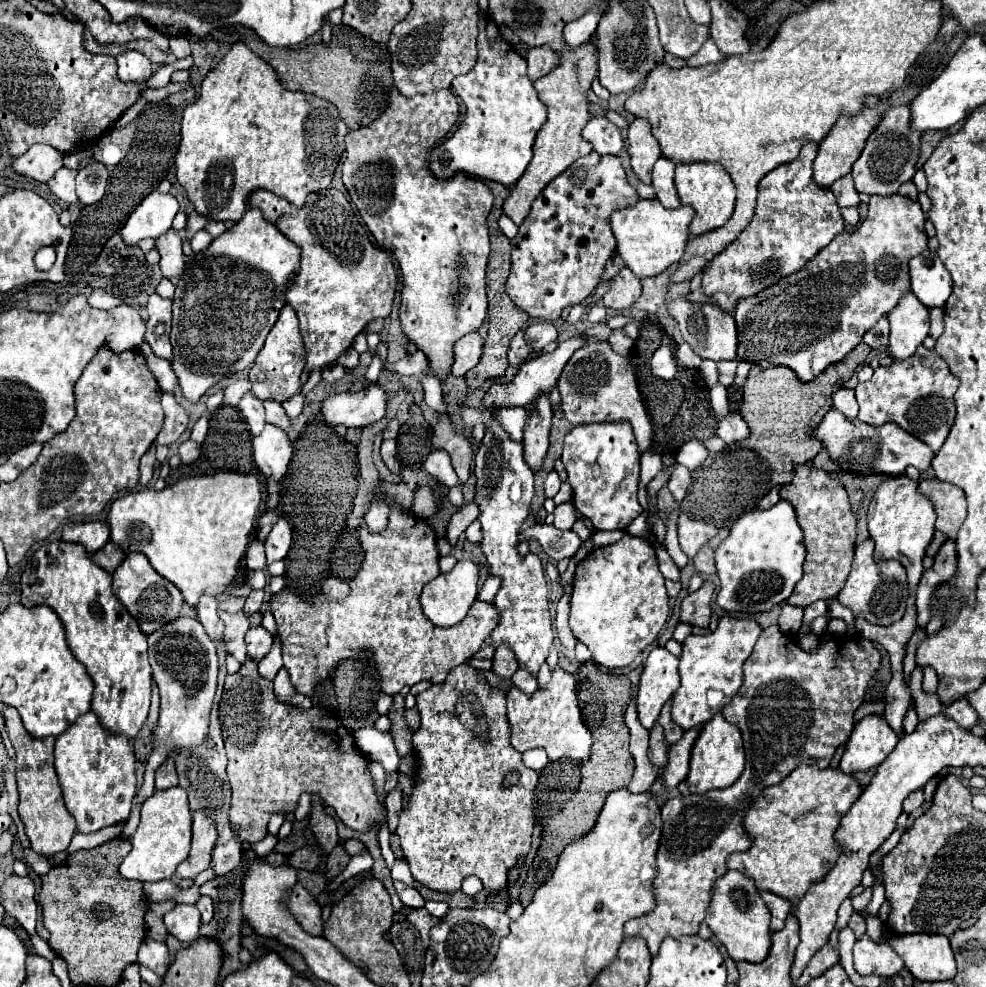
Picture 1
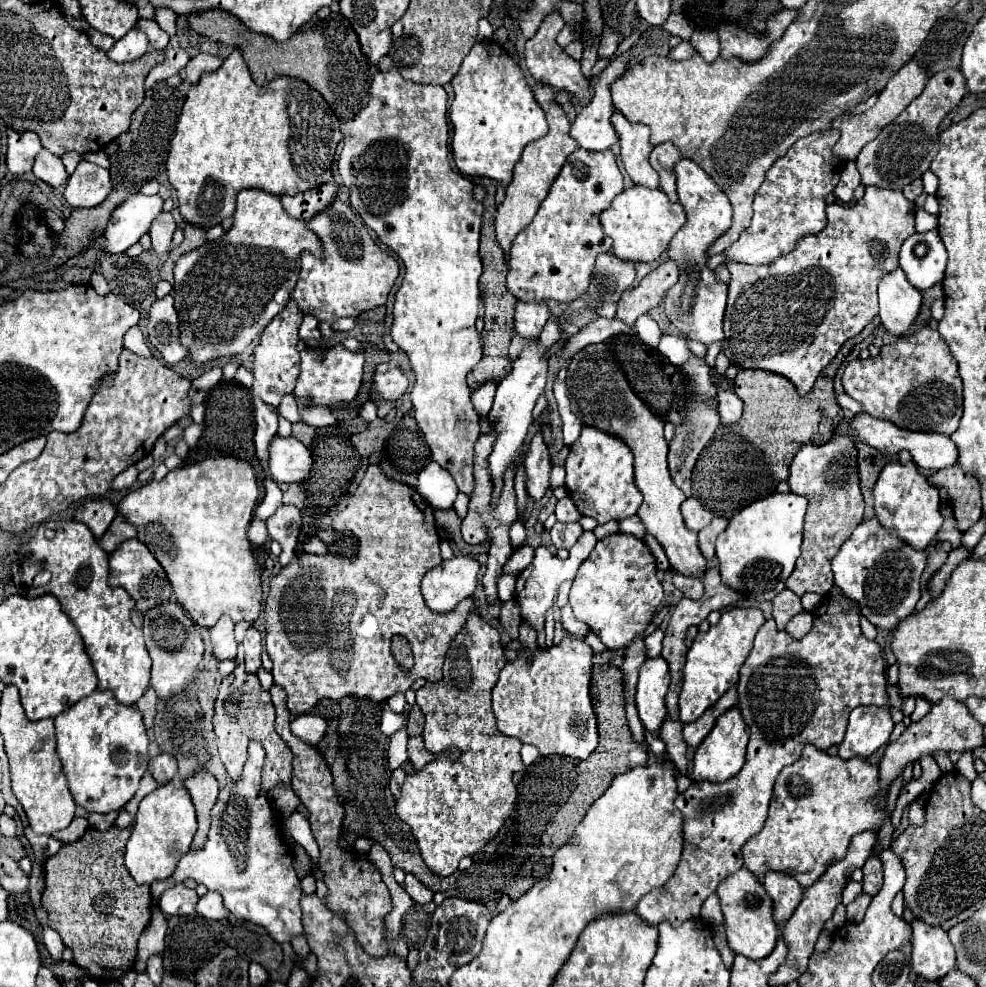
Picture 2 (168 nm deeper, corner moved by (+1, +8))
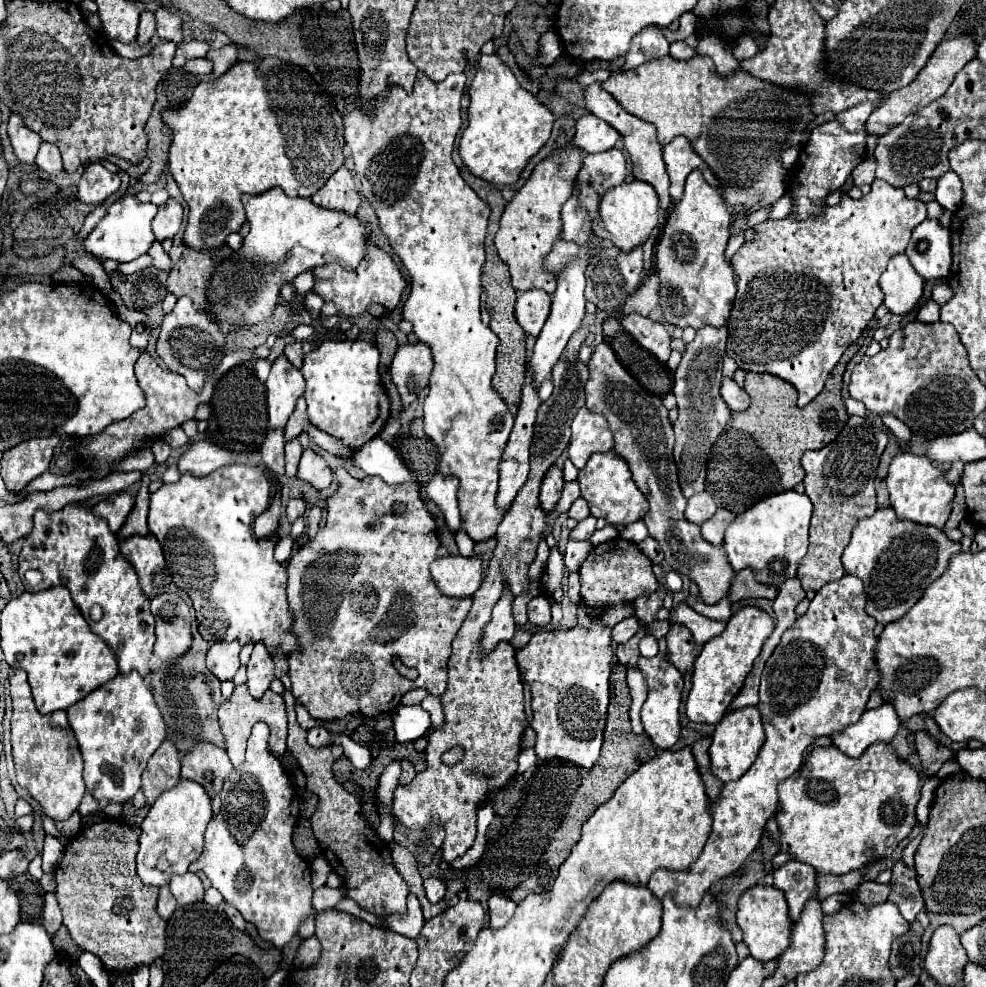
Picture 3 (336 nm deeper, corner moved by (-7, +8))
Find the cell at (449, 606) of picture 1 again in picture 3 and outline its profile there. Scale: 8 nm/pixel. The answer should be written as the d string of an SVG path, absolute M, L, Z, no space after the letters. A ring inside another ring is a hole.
M447 555L431 563L437 587L451 597L471 597L483 583L483 561L479 557Z

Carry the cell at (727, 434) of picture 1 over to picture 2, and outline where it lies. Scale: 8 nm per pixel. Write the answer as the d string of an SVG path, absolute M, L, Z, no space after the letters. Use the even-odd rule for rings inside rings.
M719 391L717 411L719 411L719 417L721 417L721 425L725 425L725 427L735 425L741 419L741 409L743 409L743 403L735 393Z

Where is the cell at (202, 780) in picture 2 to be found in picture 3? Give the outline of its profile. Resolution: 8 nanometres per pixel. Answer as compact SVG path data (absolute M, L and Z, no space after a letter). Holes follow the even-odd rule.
M195 743L195 747L183 755L181 765L181 777L197 781L209 795L219 795L225 777L233 769L225 749L215 747L215 743Z

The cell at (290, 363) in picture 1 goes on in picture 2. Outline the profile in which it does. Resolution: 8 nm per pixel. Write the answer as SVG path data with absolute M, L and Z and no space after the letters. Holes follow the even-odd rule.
M289 301L287 307L269 323L267 331L263 331L259 345L253 353L253 375L255 383L251 387L251 393L261 397L265 403L277 407L281 397L287 393L293 393L295 381L299 377L299 351L297 351L297 331L303 321L303 313L299 311L295 301Z

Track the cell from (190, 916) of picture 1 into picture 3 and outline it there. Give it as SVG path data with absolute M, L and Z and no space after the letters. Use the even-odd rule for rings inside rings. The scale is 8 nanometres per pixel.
M187 871L183 875L173 875L169 887L171 887L171 893L179 905L203 901L203 883L195 873Z

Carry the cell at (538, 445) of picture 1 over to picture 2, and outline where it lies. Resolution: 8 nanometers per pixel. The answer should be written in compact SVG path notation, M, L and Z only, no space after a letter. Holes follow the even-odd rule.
M537 431L529 441L529 453L525 459L525 473L527 473L527 493L537 501L549 489L549 451L543 439L543 433Z

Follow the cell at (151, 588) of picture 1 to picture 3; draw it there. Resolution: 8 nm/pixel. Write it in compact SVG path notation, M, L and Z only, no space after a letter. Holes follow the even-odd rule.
M135 535L121 539L121 555L135 567L143 593L153 599L171 585L171 575L165 569L165 557L155 535Z

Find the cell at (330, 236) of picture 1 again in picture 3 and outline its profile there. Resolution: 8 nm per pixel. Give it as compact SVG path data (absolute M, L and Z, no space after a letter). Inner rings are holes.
M369 243L367 249L369 249L369 255L363 259L363 263L355 271L337 269L335 265L323 265L319 269L313 269L313 273L315 273L315 287L313 289L325 301L333 301L339 307L337 309L339 315L345 315L345 317L359 315L373 303L379 303L389 311L397 309L397 305L401 301L401 295L407 287L405 277L401 275L399 267L393 263L389 253L379 249L375 243Z

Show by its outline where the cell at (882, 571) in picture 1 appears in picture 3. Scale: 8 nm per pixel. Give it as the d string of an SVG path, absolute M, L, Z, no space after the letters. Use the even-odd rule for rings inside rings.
M877 509L871 517L863 517L843 551L845 573L855 575L865 585L865 611L877 623L887 625L901 619L921 599L927 585L943 575L949 557L961 551L961 541L951 541L937 527L897 519L895 509Z

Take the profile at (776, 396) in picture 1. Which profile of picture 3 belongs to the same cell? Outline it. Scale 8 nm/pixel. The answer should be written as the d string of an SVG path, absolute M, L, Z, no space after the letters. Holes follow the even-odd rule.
M863 337L857 339L839 359L839 363L835 365L835 373L831 371L831 377L827 379L825 389L821 391L821 395L817 395L809 405L805 407L797 407L797 391L795 387L791 387L791 383L773 377L769 373L747 373L745 377L745 385L743 389L749 393L751 397L751 407L743 413L731 413L729 423L725 427L725 431L719 435L719 439L713 443L711 453L709 453L709 461L707 461L707 487L705 491L709 495L713 495L717 507L729 509L735 515L747 511L751 505L755 505L757 501L771 497L775 493L783 493L793 489L797 483L803 481L805 471L801 467L801 455L809 449L823 449L825 445L829 445L839 431L845 427L847 423L847 411L843 405L843 397L841 397L841 381L843 381L843 373L845 373L845 365L849 363L849 359L859 351L859 347L863 345Z

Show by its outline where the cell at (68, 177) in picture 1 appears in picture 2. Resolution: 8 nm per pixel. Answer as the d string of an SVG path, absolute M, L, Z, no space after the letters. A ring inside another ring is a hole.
M41 151L35 157L35 165L33 165L33 175L45 183L49 183L51 187L61 187L67 183L69 173L65 169L65 165L61 163L61 159L49 151Z

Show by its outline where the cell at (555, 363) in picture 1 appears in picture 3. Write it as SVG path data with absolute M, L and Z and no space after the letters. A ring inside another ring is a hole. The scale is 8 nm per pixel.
M633 313L623 317L621 325L639 341L641 347L651 351L661 363L667 363L671 355L671 335L661 323L655 323L649 317Z

